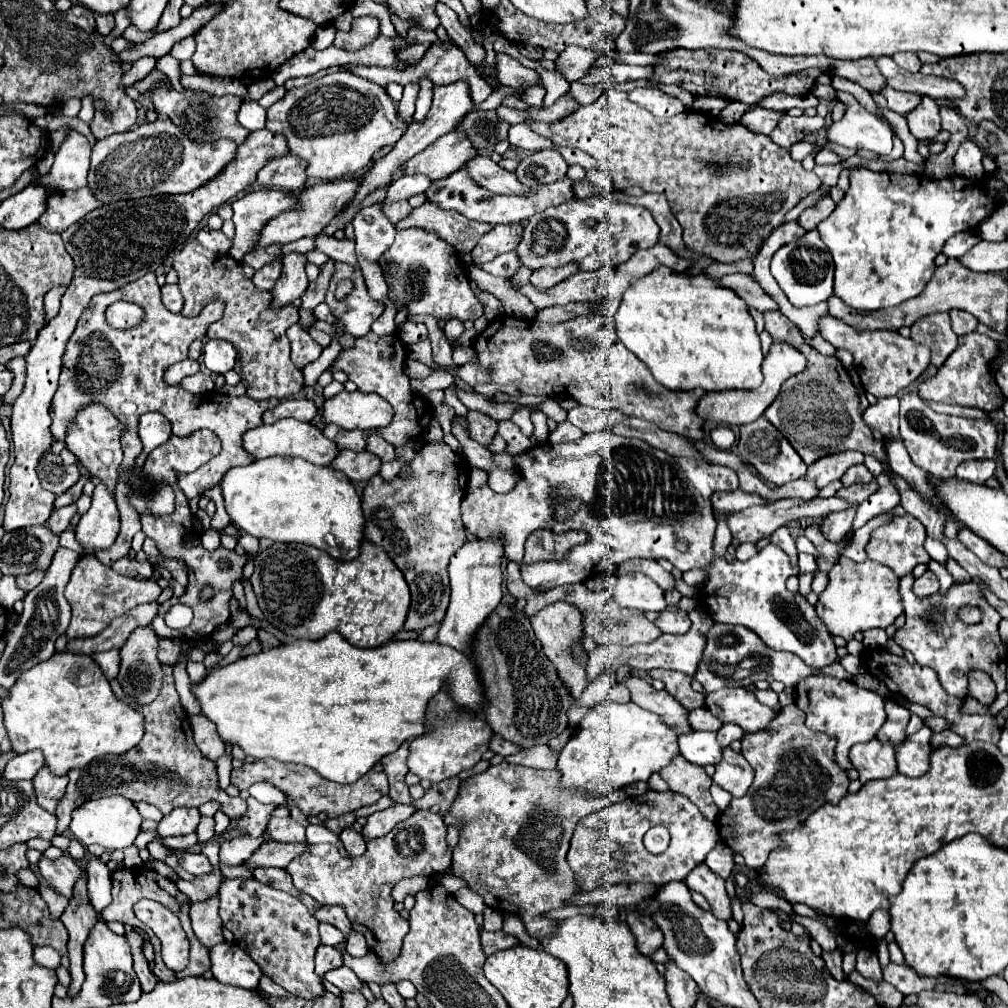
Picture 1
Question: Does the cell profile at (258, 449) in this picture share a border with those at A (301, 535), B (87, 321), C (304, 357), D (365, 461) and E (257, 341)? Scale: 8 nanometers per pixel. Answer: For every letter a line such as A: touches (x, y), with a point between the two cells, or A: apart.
A: touches (293, 456)
B: touches (241, 441)
C: apart
D: touches (334, 457)
E: apart

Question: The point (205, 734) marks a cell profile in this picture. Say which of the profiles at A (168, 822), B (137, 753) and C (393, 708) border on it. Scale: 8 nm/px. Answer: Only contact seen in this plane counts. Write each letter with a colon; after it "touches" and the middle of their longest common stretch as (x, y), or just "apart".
A: apart
B: touches (196, 744)
C: touches (215, 728)

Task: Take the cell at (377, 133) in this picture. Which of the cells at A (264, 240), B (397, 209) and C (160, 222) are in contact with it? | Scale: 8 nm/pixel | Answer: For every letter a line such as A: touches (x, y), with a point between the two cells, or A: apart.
A: touches (339, 179)
B: apart
C: touches (281, 135)

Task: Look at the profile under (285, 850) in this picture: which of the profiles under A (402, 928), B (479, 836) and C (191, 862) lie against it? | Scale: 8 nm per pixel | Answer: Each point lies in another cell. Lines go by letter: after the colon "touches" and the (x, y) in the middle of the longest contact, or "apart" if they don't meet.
A: touches (296, 856)
B: apart
C: apart

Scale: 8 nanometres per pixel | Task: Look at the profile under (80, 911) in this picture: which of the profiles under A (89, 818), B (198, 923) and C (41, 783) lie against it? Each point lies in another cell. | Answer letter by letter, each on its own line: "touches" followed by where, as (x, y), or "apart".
A: apart
B: apart
C: apart

